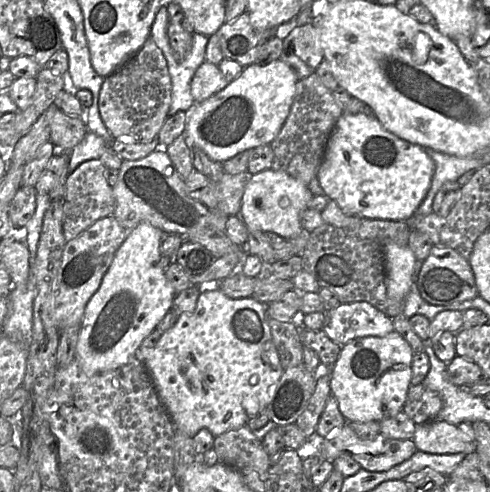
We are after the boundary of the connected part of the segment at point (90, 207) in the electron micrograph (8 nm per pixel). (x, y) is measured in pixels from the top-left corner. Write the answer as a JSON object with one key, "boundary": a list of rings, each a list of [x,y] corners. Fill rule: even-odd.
{"boundary":[[[99,159],[81,163],[66,179],[63,234],[66,242],[76,238],[96,221],[111,216],[115,210],[113,188],[106,179],[107,168]]]}

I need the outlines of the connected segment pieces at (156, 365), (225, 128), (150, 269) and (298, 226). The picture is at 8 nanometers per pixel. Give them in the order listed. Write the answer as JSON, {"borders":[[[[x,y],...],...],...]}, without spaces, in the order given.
{"borders":[[[[220,289],[201,292],[197,299],[195,309],[191,312],[179,315],[174,326],[161,335],[156,346],[148,353],[142,362],[174,425],[191,438],[193,438],[199,430],[203,428],[208,429],[216,437],[229,430],[246,426],[250,419],[255,417],[260,411],[266,409],[267,405],[271,401],[275,387],[284,371],[281,366],[277,349],[272,340],[265,305],[258,302],[253,297],[241,299],[229,298]]],[[[281,59],[261,65],[253,63],[244,66],[241,75],[231,81],[223,90],[217,92],[197,107],[187,125],[187,138],[193,146],[202,149],[213,161],[223,163],[235,155],[261,145],[270,145],[278,136],[285,123],[296,94],[298,78],[294,70]]],[[[148,222],[130,230],[116,251],[101,284],[86,305],[79,330],[76,359],[88,375],[119,368],[133,359],[142,341],[171,310],[175,290],[160,265],[164,233]]],[[[268,169],[249,175],[239,216],[248,230],[274,232],[286,240],[297,237],[303,227],[301,214],[315,195],[308,186],[286,172]]]]}

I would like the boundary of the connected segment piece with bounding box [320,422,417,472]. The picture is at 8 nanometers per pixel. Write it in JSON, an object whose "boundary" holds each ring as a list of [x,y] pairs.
{"boundary":[[[345,422],[344,425],[324,438],[321,444],[320,457],[322,460],[332,463],[340,456],[349,455],[365,470],[384,472],[408,460],[416,451],[417,449],[412,439],[389,439],[379,434],[373,440],[362,440],[352,430],[349,422]]]}

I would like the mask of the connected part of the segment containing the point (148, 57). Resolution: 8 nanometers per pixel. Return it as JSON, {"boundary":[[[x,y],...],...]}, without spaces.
{"boundary":[[[152,37],[119,69],[104,79],[99,96],[101,118],[115,139],[132,137],[147,143],[157,138],[172,101],[172,82],[167,60]]]}

